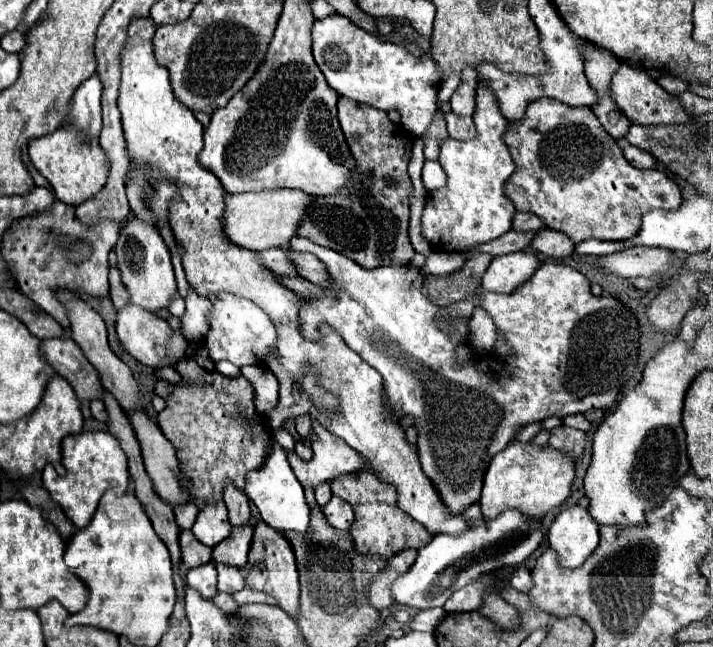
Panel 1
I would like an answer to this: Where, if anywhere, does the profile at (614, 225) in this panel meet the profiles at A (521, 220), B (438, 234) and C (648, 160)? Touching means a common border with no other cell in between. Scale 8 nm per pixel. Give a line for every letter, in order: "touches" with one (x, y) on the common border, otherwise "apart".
A: touches (535, 215)
B: touches (513, 170)
C: touches (631, 164)

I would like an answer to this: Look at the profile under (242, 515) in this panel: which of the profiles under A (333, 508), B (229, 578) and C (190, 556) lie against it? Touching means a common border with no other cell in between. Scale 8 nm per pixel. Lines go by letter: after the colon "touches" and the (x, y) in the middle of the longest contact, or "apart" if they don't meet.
A: apart
B: apart
C: apart

